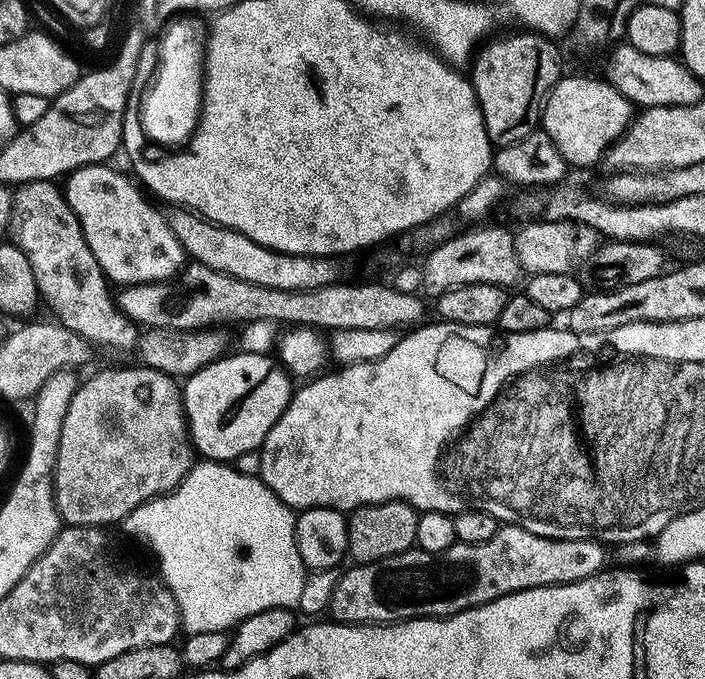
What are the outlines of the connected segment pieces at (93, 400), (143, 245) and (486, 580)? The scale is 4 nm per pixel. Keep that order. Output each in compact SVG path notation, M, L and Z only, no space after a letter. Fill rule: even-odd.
M147 366L136 368L104 368L96 372L88 381L81 383L76 389L74 398L70 402L70 410L66 410L66 418L62 422L60 445L56 455L56 470L54 473L54 491L56 493L56 511L60 519L68 526L109 526L119 525L135 508L142 506L144 501L153 500L165 492L171 492L178 487L184 476L194 466L194 449L192 441L188 439L188 422L184 419L184 401L182 388L173 377Z
M107 163L91 164L69 173L65 179L63 194L80 219L84 241L90 246L94 258L98 258L98 266L102 266L105 276L113 285L171 281L186 261L183 246L168 229L165 213L151 208L144 201L145 193L122 173L110 167Z
M505 524L496 531L494 538L490 538L486 542L480 542L478 544L462 544L457 542L454 546L450 546L450 550L441 552L437 557L413 546L409 552L403 552L402 554L391 556L385 560L379 560L373 564L353 563L351 565L352 568L345 567L343 571L337 575L336 585L330 594L330 602L328 603L326 612L327 615L332 615L329 617L337 624L395 624L401 620L423 620L425 618L453 616L459 612L466 611L467 608L477 608L478 606L489 604L498 598L509 596L515 592L530 590L531 588L545 588L551 584L569 584L575 580L586 578L587 576L593 576L594 573L601 571L601 569L605 567L604 556L600 551L602 551L601 545L594 540L551 540L550 538L542 538L538 534L530 534L530 530L520 528L517 524Z

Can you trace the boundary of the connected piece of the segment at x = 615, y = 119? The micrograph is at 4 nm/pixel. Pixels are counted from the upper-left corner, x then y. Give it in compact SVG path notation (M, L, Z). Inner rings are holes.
M564 74L544 101L546 120L542 131L558 146L569 166L588 168L605 159L606 153L634 119L634 104L607 79L587 80Z

